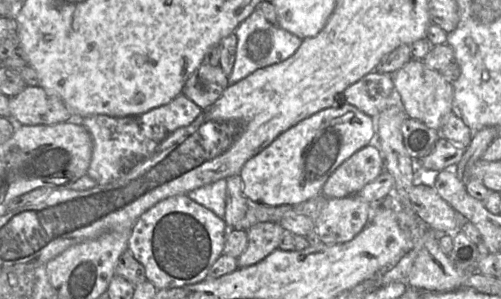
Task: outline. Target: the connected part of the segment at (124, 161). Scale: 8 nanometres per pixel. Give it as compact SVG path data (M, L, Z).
M182 93L169 103L146 113L125 117L90 115L73 118L83 125L92 139L92 157L87 176L98 185L108 184L130 171L154 153L159 144L178 128L191 124L202 109Z

